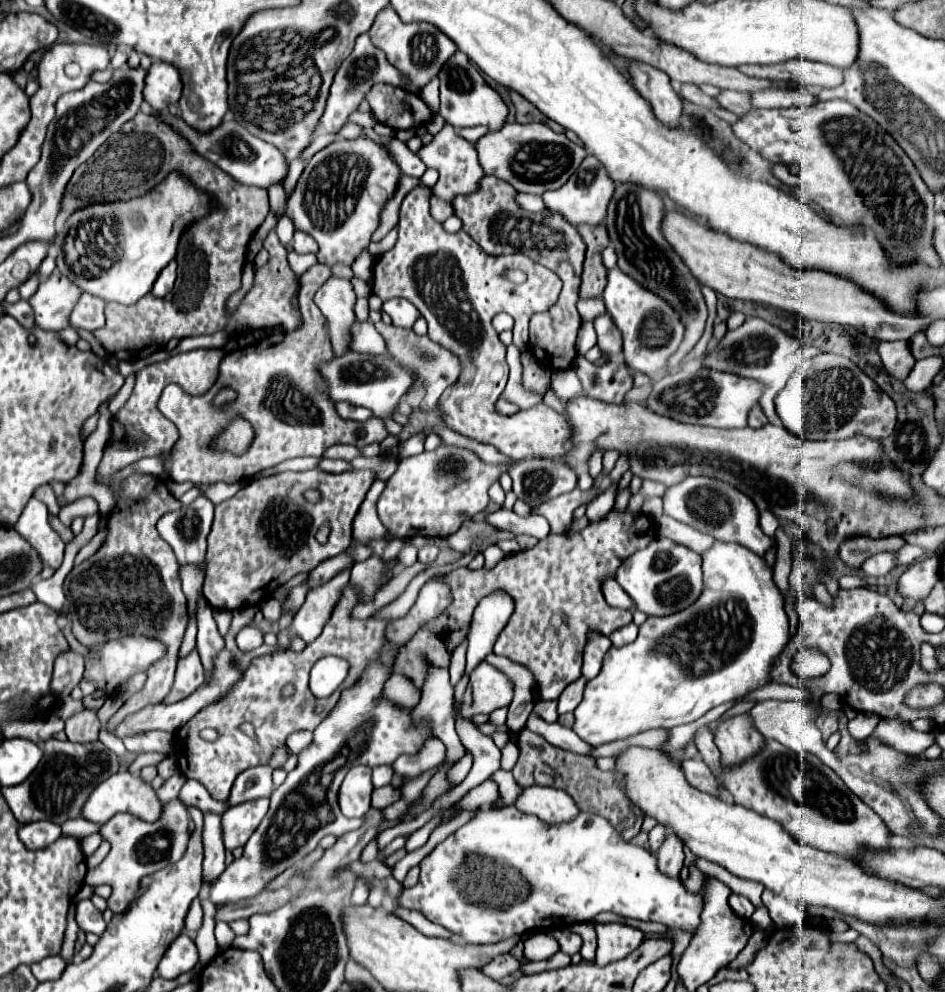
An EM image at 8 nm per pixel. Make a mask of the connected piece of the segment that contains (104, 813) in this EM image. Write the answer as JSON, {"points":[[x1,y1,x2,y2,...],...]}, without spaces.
{"points":[[117,771,115,775,111,775,111,779,103,781,99,787,95,787,95,791,89,795,87,803,83,805,81,815,91,823,103,825,115,813,131,813,143,821,157,821,161,815,161,803,155,797,155,791,151,785,143,783,137,775,131,775,129,771]]}

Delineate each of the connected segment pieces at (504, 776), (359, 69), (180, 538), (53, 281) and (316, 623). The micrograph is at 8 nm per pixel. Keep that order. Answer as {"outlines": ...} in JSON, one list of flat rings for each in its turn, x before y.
{"outlines":[[[499,769,497,773,491,775,491,779,497,782,499,786,499,801,495,803,495,807,513,805,513,803,517,801,517,797,523,793,523,789,515,785,511,771,503,771,503,769]],[[363,33,363,35,359,35,359,39,355,43,353,53,343,61,343,65,335,73,331,93,329,93,329,99,325,105,325,113,319,119,319,123,315,125,313,133,321,133,321,131,337,133,347,123,347,117,357,109,357,105,363,101,365,93,375,83,391,83,393,87,401,87,401,85,407,85,409,79,401,71,395,71,395,67,391,67,391,63,387,63,387,57,383,55,383,51,379,51,379,47,375,47,371,43,371,37,367,33]],[[201,495,189,507,171,511,159,519,161,537,173,547,181,565,201,563,205,557,205,539,213,523,213,503]],[[53,271,47,279,39,283,39,289,27,303,35,313,35,325,43,331,61,331,73,327,69,315,81,295,81,289,73,285,65,275]],[[343,571,323,587,311,589,307,593,303,607,299,609,299,613,293,617,289,625,289,635,301,637,307,645,315,641,321,635,321,629,327,623,327,617,331,617,331,611,341,595,339,591,345,587,347,581,349,581,349,571]]]}

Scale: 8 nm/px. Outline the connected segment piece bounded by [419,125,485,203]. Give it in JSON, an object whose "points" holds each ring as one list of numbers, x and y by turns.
{"points":[[445,125,429,145,421,147,419,157,425,161,427,167,435,165,435,169,439,171,439,179,432,188,432,193,445,203,451,203,457,195,469,195,469,193,479,191,479,183,485,177,485,171,483,167,479,167,475,145,459,137,451,125]]}

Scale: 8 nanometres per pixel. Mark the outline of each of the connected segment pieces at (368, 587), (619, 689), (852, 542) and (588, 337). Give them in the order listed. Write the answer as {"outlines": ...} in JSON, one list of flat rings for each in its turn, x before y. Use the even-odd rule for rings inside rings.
{"outlines":[[[369,557,365,561,359,561,353,565,351,569,351,579,363,587,363,599,361,601,369,601,375,595,377,583,383,575,383,567,387,567,385,563,381,563,381,559,377,557]],[[715,541,713,547,703,551,701,557,705,573,705,589,701,597,691,607,675,615,647,617,647,621,639,627,639,637,625,647,611,647,605,655,601,673,585,685,583,699,573,711,573,731,585,743,599,747,647,729,685,725,703,717,709,709,721,703,739,699,759,687,775,683,771,671,779,661,779,653,783,653,789,643,789,619,783,609,783,597,773,585,773,571,759,555,739,543],[675,633,693,635,693,643,689,641,689,647,679,647,679,657,675,657,671,643,669,649,663,649,663,641,673,641]],[[855,537,849,539,841,545,839,549,839,557,841,561,851,567,857,569,861,567,861,563,875,555,875,553,883,553,883,551,899,551,903,547,903,539,901,537,887,537,887,539,869,539,869,537]],[[583,321,583,327,581,327,579,337,577,337,577,351,579,351,581,355,585,355,595,343,597,343,597,333,595,333,595,329,593,329,593,323]]]}

